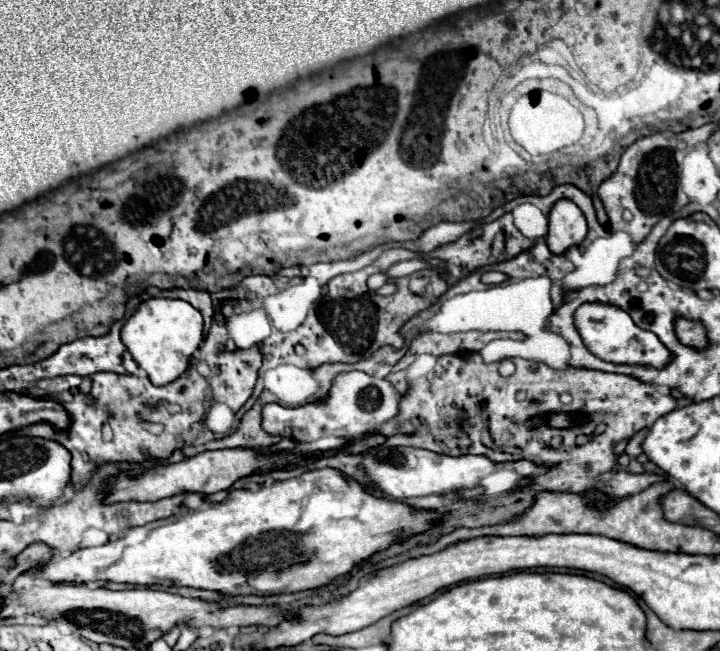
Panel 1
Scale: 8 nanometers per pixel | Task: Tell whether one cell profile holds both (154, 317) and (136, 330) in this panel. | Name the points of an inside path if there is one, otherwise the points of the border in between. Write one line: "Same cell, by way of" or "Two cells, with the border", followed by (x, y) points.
Same cell, by way of (135, 326)

